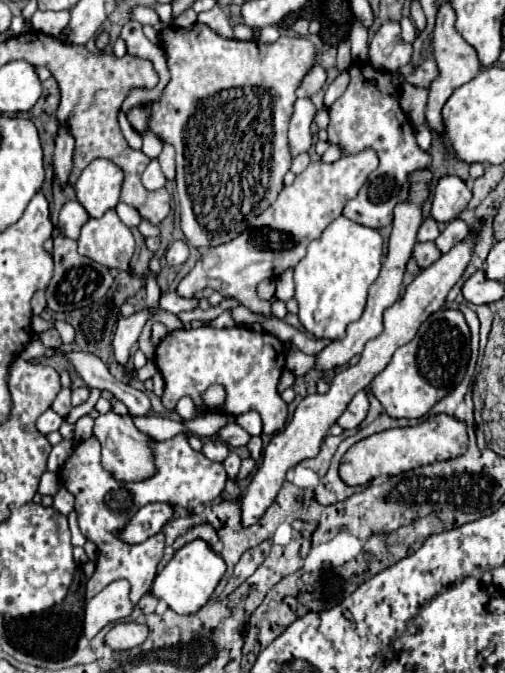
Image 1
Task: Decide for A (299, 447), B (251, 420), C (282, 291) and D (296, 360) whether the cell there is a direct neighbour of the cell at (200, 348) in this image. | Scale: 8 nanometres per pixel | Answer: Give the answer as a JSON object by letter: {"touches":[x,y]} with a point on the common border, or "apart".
{"A":{"touches":[281,429]},"B":{"touches":[257,412]},"C":"apart","D":{"touches":[285,357]}}

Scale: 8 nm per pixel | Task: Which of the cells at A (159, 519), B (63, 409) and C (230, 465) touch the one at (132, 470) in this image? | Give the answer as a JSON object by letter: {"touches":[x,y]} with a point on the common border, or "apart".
{"A":"apart","B":"apart","C":"apart"}

